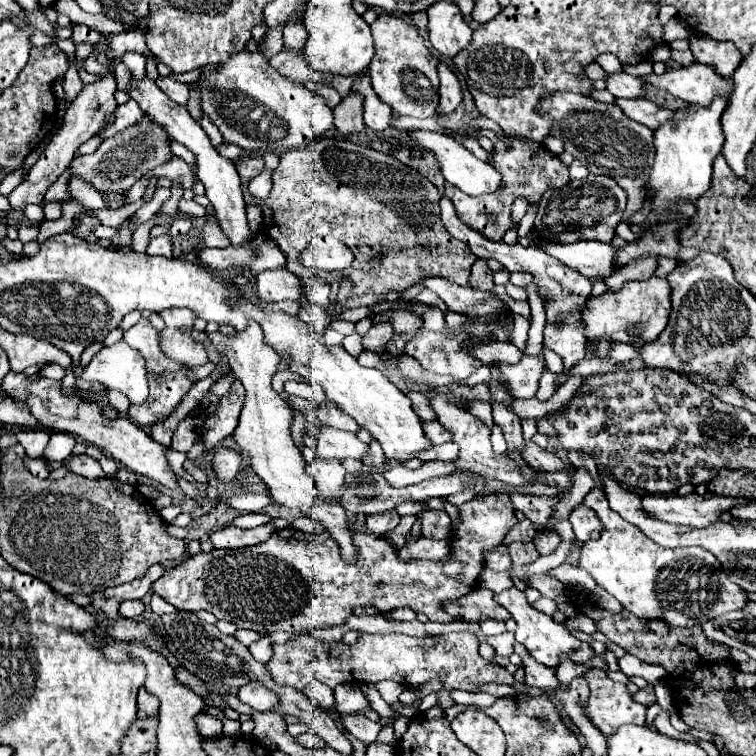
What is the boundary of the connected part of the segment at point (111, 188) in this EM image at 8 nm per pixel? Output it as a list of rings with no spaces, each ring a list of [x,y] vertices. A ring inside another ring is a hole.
[[[145,114],[137,124],[125,128],[113,138],[103,140],[103,144],[97,148],[95,154],[77,156],[71,162],[73,168],[71,174],[85,178],[99,192],[127,192],[145,172],[151,172],[159,164],[165,164],[167,160],[171,160],[171,156],[173,152],[167,134],[163,134],[163,128]]]

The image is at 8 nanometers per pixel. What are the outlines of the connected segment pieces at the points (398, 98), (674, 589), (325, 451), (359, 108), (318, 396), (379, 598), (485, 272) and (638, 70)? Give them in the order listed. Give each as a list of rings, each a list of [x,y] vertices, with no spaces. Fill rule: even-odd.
[[[383,14],[371,24],[371,34],[375,40],[375,56],[369,64],[369,76],[375,94],[391,106],[391,110],[413,116],[413,118],[433,118],[439,106],[439,78],[437,78],[437,54],[427,48],[425,38],[419,34],[417,26],[409,20]]]
[[[599,488],[589,492],[583,504],[595,510],[597,518],[603,522],[603,534],[599,540],[583,544],[579,566],[637,618],[661,618],[671,626],[695,626],[707,622],[707,618],[747,606],[747,592],[733,584],[723,566],[719,566],[719,560],[701,546],[671,550],[651,542],[637,526],[631,526],[609,508]]]
[[[319,426],[317,438],[317,454],[323,458],[357,458],[361,460],[367,452],[367,444],[363,444],[355,434],[335,430],[331,426]]]
[[[351,92],[333,108],[333,114],[335,114],[335,128],[341,134],[361,132],[365,128],[365,124],[363,124],[363,94]]]
[[[290,380],[285,382],[284,390],[289,395],[299,396],[311,401],[325,402],[325,400],[328,399],[325,395],[324,390],[319,385],[312,387],[308,383]]]
[[[507,494],[473,498],[461,504],[459,512],[461,522],[453,526],[455,540],[451,542],[451,554],[441,562],[405,562],[383,538],[355,532],[357,562],[347,564],[341,558],[337,542],[327,532],[307,534],[283,528],[257,546],[187,556],[179,566],[169,568],[151,590],[163,596],[177,610],[209,610],[219,620],[233,622],[237,628],[255,630],[259,634],[275,630],[301,634],[315,628],[343,626],[351,616],[387,614],[403,606],[423,612],[431,622],[447,624],[453,622],[453,618],[443,612],[443,602],[457,600],[477,586],[477,578],[485,566],[483,552],[497,548],[505,534],[517,524]],[[451,556],[465,564],[463,572],[453,578],[445,576],[441,570]]]
[[[477,260],[471,268],[471,288],[473,290],[491,290],[495,286],[493,272],[487,268],[485,260]]]
[[[641,62],[641,64],[635,64],[635,66],[623,66],[623,70],[631,76],[647,76],[653,72],[653,64],[651,62]]]

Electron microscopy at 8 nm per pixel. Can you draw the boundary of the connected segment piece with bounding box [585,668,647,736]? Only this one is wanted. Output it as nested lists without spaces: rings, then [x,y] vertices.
[[[591,668],[585,672],[591,686],[591,696],[587,702],[587,716],[591,722],[611,736],[621,724],[647,726],[643,704],[637,704],[627,692],[625,684],[613,682],[605,670]]]

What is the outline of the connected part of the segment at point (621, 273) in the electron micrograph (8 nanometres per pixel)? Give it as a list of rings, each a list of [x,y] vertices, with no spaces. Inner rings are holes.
[[[643,256],[643,258],[635,258],[631,260],[627,266],[619,268],[613,278],[605,278],[605,286],[607,290],[605,292],[615,292],[615,290],[621,290],[621,286],[627,282],[627,280],[647,280],[653,276],[657,268],[657,256]]]

